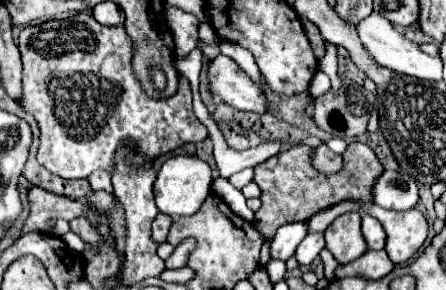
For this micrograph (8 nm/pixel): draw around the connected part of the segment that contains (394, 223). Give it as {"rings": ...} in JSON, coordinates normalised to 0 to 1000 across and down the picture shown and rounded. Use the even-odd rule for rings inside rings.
{"rings":[[[812,700],[812,728],[843,748],[865,797],[865,852],[874,900],[883,914],[910,907],[946,852],[960,803],[960,769],[951,741],[933,721],[919,728],[870,728],[839,700]]]}

